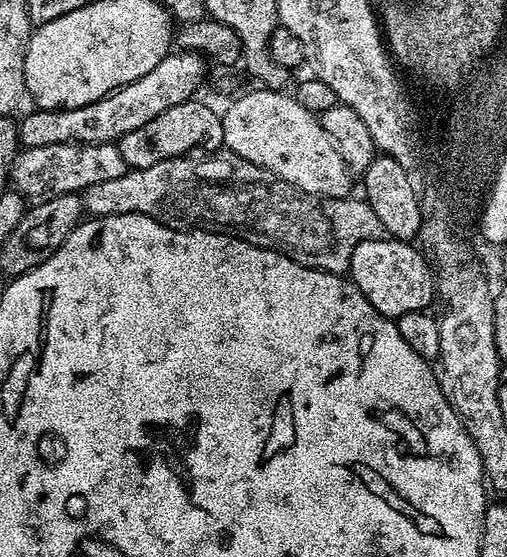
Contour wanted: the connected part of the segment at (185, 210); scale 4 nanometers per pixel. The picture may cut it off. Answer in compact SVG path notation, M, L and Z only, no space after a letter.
M229 153L228 158L196 157L162 160L158 164L150 164L150 168L129 168L125 174L118 176L118 180L90 184L82 192L90 194L82 196L85 211L97 219L111 214L141 214L153 222L161 222L171 230L198 230L198 218L204 216L204 220L214 220L214 232L217 235L243 238L247 245L261 246L284 255L285 259L298 263L302 268L325 270L333 276L344 276L351 271L354 248L358 248L358 244L384 234L384 226L374 214L374 208L370 208L363 197L329 198L327 194L306 192L234 153Z

